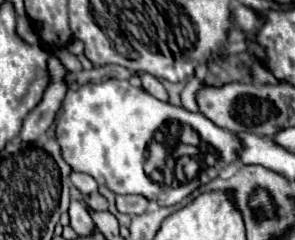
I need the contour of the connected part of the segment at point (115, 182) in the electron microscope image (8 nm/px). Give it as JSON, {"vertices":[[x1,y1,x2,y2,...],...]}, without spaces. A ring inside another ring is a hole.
{"vertices":[[106,80,100,84,84,84,78,90,68,90,62,102,62,112,56,118,56,140,60,144,62,158,74,172,90,174,100,186,110,188,114,194,142,194,160,206,178,204,198,186,214,180,220,170,238,164,244,148,242,140,234,132,218,128,202,112,190,112,184,106,162,102,144,88,132,86,128,80],[164,122,184,122,184,126,192,126,192,130,200,136,202,164,206,164,204,146,208,148,208,166,202,166,202,172,186,176,186,182,180,182,176,190,152,186,152,182,144,178,144,150]]}

